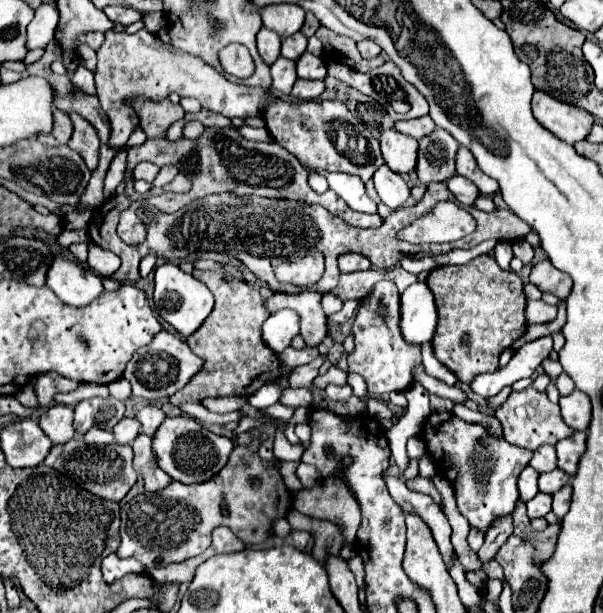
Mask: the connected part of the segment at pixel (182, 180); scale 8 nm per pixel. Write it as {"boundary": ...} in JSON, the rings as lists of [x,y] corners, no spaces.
{"boundary":[[[178,173],[177,176],[172,180],[172,182],[169,185],[166,185],[163,188],[157,188],[157,187],[152,187],[151,192],[159,192],[163,193],[166,191],[184,191],[188,192],[192,187],[192,183],[190,179],[183,173]]]}

